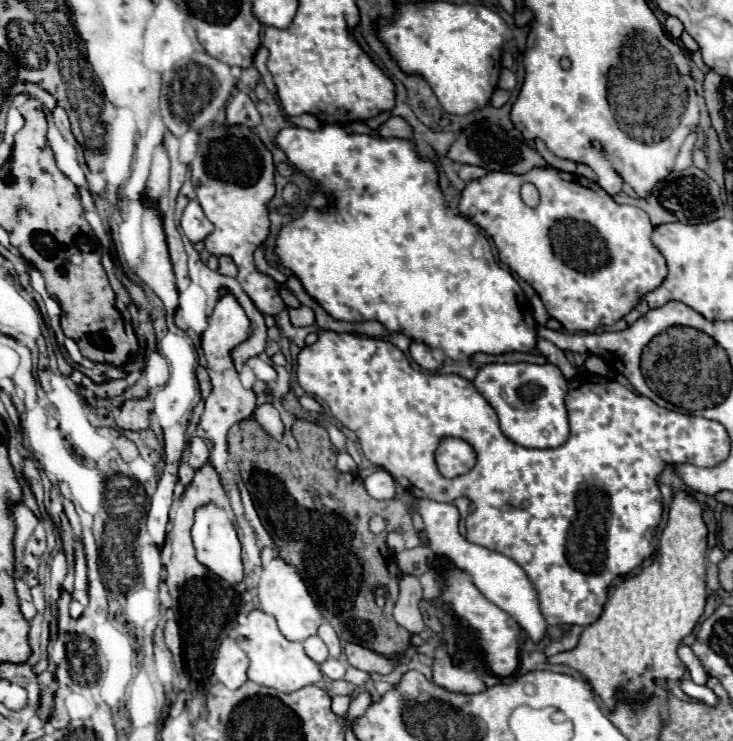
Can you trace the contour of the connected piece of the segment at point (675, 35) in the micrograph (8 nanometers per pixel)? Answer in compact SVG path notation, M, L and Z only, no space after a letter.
M668 16L668 20L666 20L666 32L672 36L672 40L680 40L680 36L684 32L684 26L682 26L682 22L678 18Z

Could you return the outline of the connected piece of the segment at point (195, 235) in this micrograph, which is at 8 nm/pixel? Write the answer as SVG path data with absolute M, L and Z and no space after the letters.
M190 200L182 214L182 230L190 242L200 242L212 232L212 224L202 212L202 206L196 200Z

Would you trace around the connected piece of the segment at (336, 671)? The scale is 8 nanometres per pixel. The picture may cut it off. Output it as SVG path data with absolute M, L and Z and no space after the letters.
M328 658L326 662L320 664L320 668L322 668L322 674L328 676L330 680L340 680L340 678L344 678L344 674L346 674L346 662L344 662L344 660Z

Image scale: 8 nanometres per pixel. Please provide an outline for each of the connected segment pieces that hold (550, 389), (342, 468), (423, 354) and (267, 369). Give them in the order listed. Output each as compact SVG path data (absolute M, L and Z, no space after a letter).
M486 364L474 378L474 386L494 406L502 432L526 448L556 448L568 440L568 410L564 398L568 380L554 364Z
M342 452L342 454L338 454L336 470L338 470L338 472L352 472L352 470L356 472L356 470L358 470L358 466L356 466L354 458L352 458L348 452Z
M412 342L412 344L410 344L410 356L412 356L412 360L414 360L418 366L422 366L422 368L426 368L426 370L436 370L436 368L440 368L440 364L434 360L430 348L428 348L426 344L422 344L422 342Z
M258 356L256 358L248 358L248 366L252 368L252 372L256 374L258 380L264 380L264 382L274 382L276 380L276 370L270 364L262 362Z

